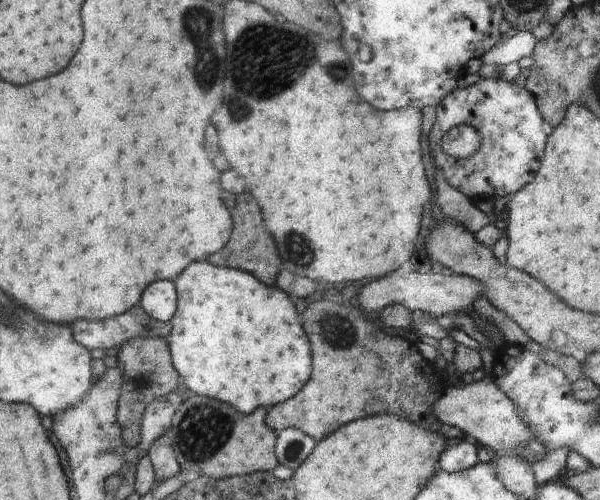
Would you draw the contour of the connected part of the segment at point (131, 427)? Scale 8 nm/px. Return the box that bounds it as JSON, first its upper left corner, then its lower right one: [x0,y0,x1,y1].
[114,336,181,447]

